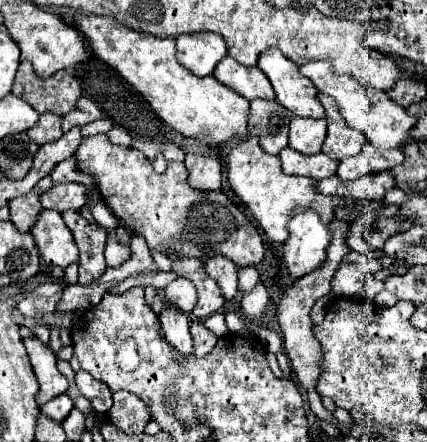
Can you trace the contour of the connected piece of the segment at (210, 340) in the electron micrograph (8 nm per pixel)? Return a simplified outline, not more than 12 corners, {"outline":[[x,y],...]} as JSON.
{"outline":[[191,319],[189,331],[193,351],[205,357],[217,343],[217,337],[203,325]]}

